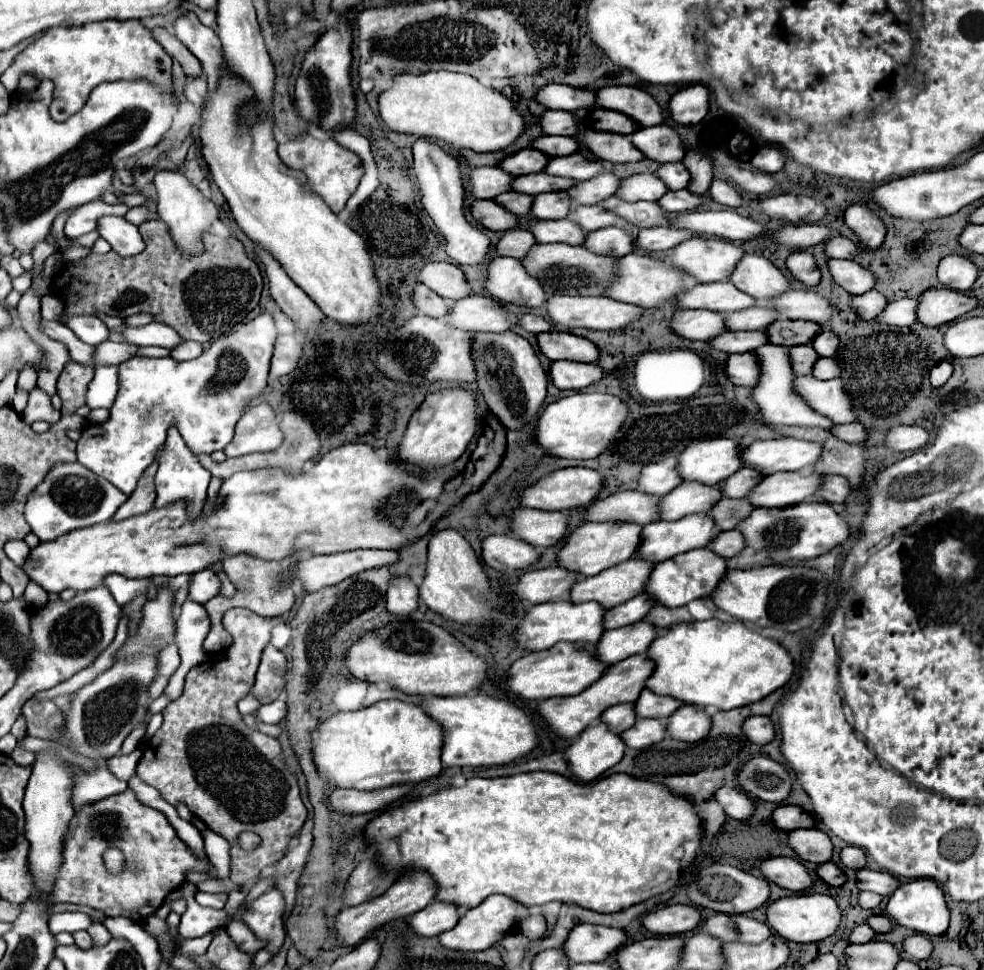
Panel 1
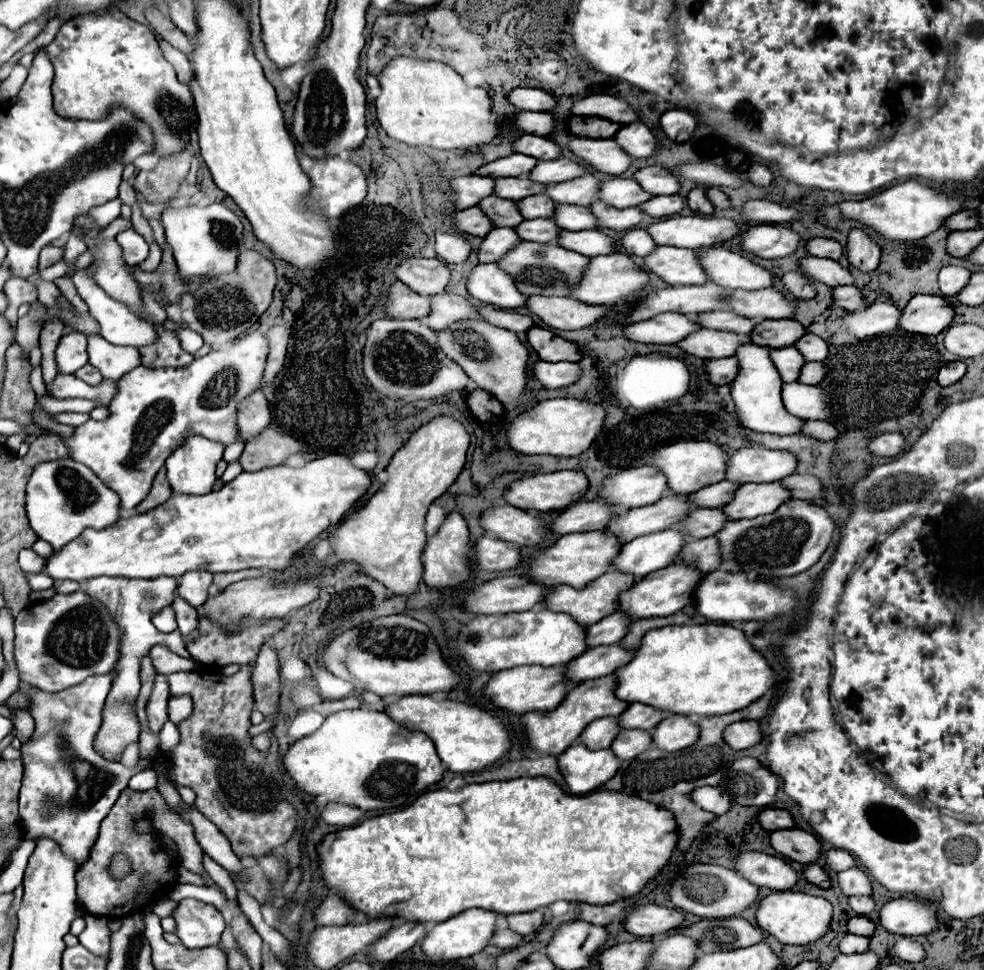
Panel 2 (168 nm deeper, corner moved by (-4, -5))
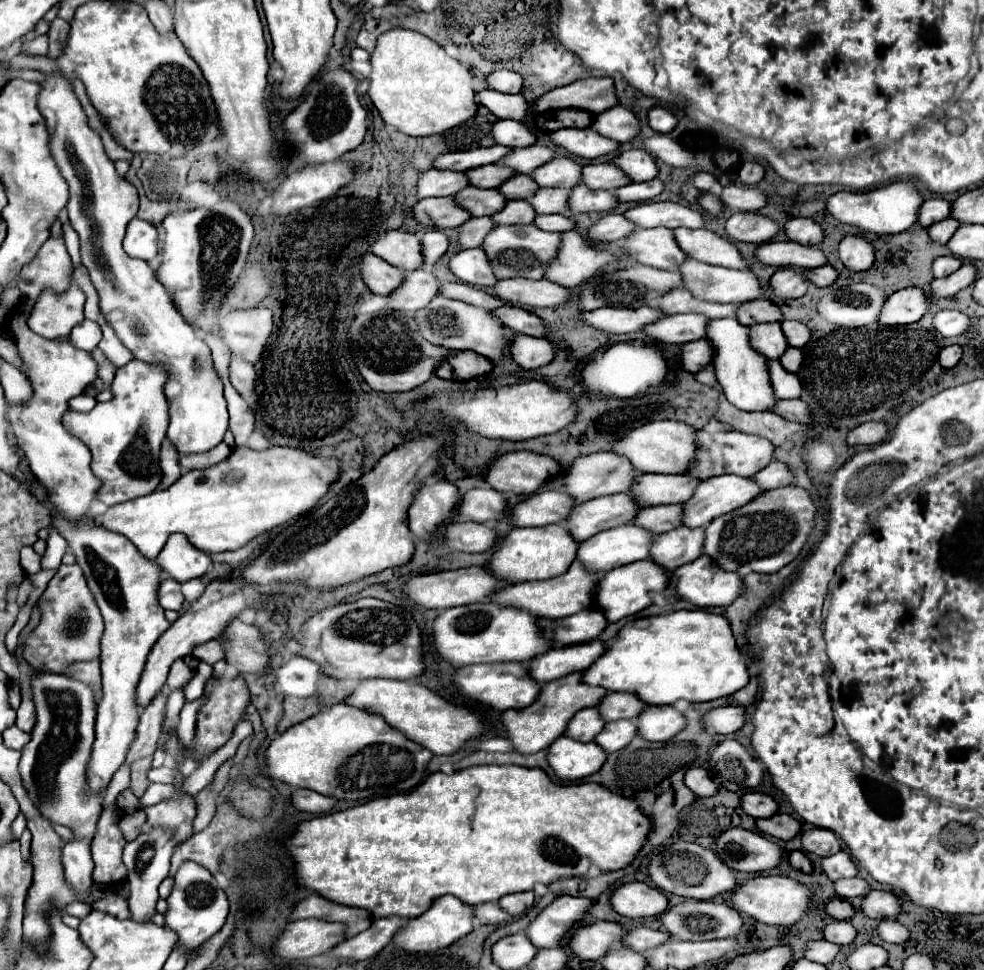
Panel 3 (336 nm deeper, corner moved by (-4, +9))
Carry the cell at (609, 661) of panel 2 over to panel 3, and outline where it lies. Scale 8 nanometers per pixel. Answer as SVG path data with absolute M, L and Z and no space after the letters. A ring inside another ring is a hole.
M601 640L551 648L547 654L533 658L529 664L529 674L535 682L545 684L555 678L563 678L571 672L587 670L601 654L605 654L607 644Z

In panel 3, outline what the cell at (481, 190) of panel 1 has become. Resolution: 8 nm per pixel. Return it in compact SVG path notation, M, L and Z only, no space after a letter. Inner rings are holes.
M431 168L419 176L417 182L417 198L429 196L455 196L463 188L469 186L469 178L465 172L455 170L439 170Z

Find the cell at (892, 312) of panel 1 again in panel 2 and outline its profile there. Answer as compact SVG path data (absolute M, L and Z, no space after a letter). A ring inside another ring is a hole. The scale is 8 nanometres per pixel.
M873 302L867 304L867 308L847 312L843 316L843 324L853 336L867 338L895 330L899 324L899 316L901 310L897 306L889 302Z

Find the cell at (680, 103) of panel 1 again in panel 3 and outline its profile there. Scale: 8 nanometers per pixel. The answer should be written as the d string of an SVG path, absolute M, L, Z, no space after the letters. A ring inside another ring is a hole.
M655 106L651 112L649 112L649 126L655 130L655 132L671 132L675 126L677 126L677 116L669 110L669 108L663 108L663 106Z

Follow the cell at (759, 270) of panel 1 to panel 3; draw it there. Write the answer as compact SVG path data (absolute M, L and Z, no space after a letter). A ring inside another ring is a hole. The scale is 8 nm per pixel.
M679 228L675 230L675 240L687 256L699 262L723 266L723 268L735 268L735 270L743 270L749 266L731 240L717 236L707 228L703 230Z

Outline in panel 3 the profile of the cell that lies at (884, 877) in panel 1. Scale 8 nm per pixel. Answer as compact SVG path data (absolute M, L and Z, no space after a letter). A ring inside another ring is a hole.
M843 850L839 854L833 854L833 856L825 858L823 860L823 870L827 872L827 876L833 882L841 880L841 878L853 878L853 876L857 876L857 866L849 858L849 854L843 852Z

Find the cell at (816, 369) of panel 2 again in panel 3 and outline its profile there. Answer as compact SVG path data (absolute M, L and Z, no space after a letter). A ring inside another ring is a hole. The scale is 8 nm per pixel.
M789 348L785 354L783 354L783 360L779 360L789 372L797 372L801 368L801 362L803 362L803 350L799 348Z

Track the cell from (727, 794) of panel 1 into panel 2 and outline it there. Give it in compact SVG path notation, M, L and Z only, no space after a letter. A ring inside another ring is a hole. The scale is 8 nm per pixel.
M713 786L695 788L691 792L691 800L699 808L703 808L703 810L715 814L715 816L721 816L721 814L725 814L731 808L731 798L725 792L721 792L719 788L713 788Z

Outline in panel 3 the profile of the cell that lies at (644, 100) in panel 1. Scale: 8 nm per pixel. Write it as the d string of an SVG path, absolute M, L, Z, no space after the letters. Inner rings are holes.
M587 78L573 84L555 88L541 98L537 98L537 110L557 110L557 108L579 108L591 114L601 114L617 106L617 94L611 78Z

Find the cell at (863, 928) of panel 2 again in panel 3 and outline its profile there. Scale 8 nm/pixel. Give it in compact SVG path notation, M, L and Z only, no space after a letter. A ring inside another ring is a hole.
M839 898L831 900L831 902L825 906L825 910L827 910L827 914L833 916L835 920L849 920L849 918L855 914L853 906L851 906L847 900L839 900Z

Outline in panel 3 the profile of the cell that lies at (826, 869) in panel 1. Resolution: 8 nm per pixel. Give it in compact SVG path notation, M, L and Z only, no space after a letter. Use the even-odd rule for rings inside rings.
M791 852L789 854L789 864L795 868L795 870L801 870L801 872L813 872L813 864L811 864L811 860L803 854L803 852Z

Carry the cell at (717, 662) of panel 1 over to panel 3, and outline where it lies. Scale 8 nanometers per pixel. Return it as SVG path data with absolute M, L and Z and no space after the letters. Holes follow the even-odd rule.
M679 610L667 616L647 616L627 622L607 652L583 672L583 682L603 686L611 692L633 692L645 704L675 704L677 700L709 702L731 696L749 682L747 662L735 644L727 618L705 610Z

